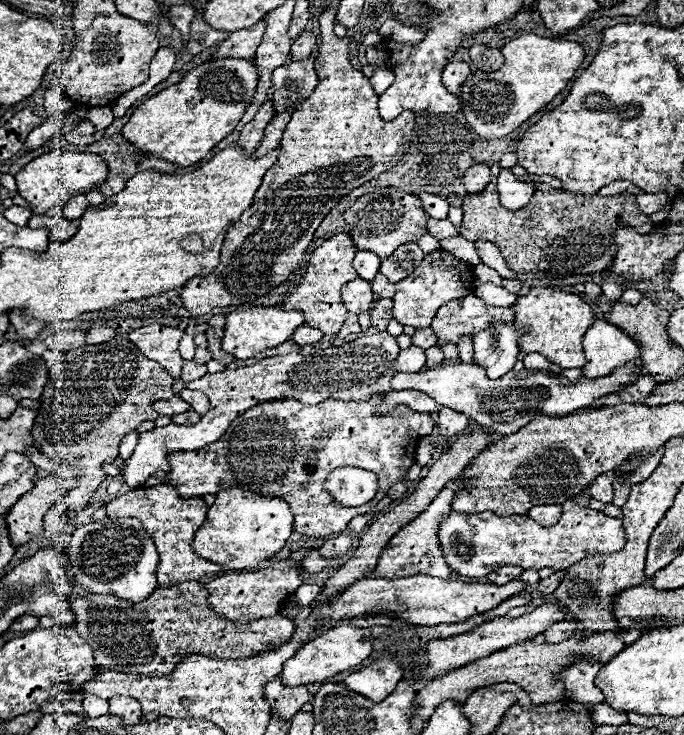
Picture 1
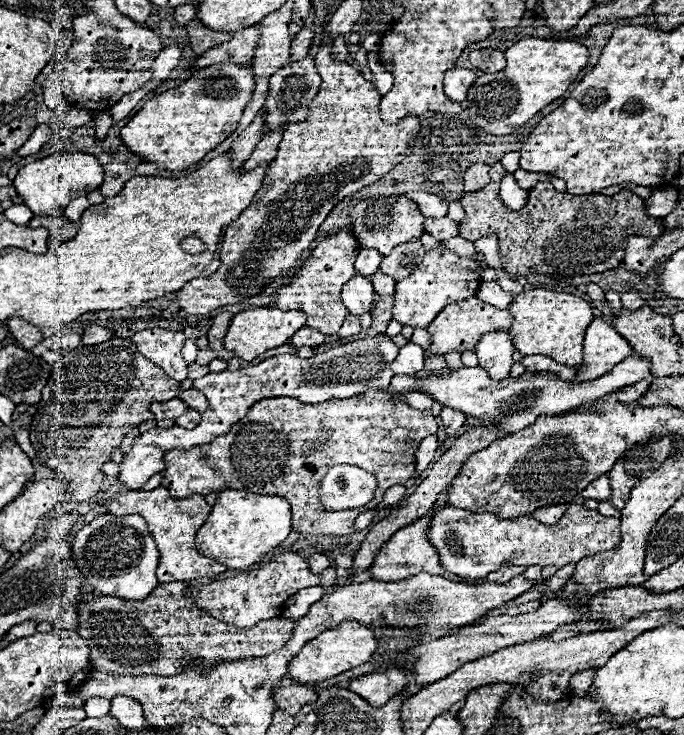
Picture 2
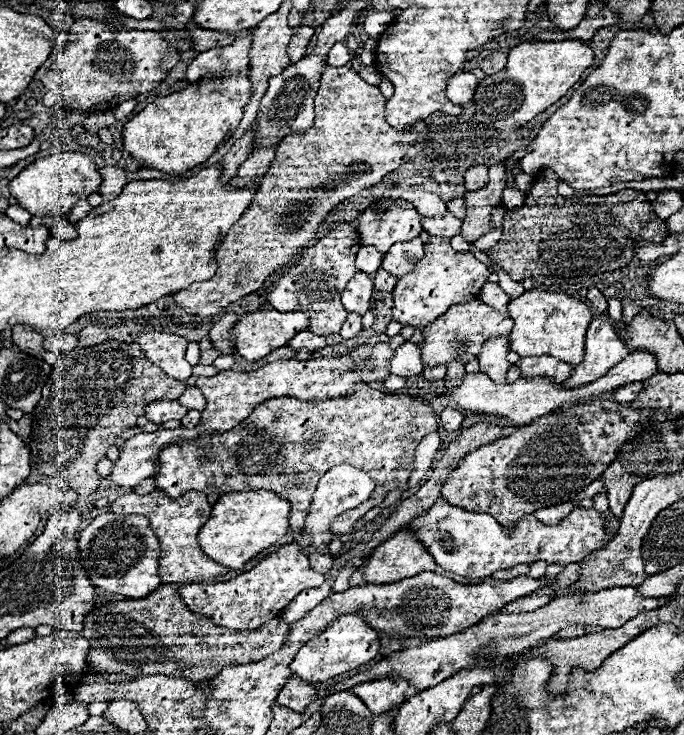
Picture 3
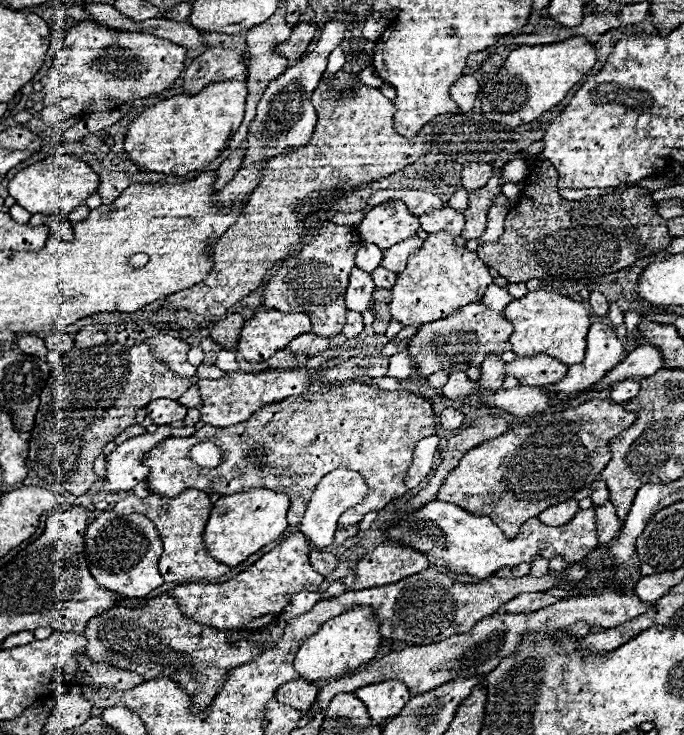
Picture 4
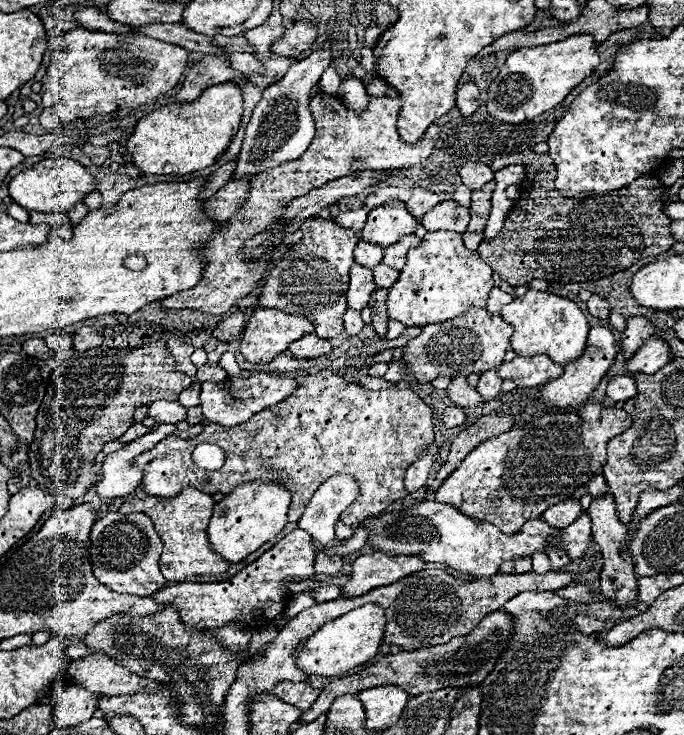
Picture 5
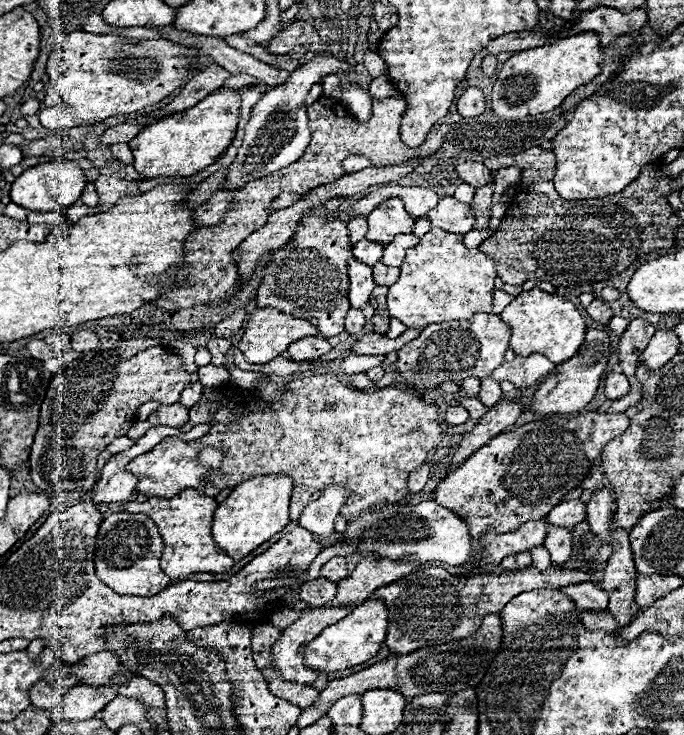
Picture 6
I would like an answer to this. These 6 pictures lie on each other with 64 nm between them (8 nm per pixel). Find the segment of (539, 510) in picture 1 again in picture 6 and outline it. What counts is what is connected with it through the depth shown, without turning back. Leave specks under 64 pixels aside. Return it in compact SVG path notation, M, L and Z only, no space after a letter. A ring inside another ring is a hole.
M570 500L556 504L546 520L554 526L564 526L564 528L574 528L578 522L586 520L586 504L582 500Z

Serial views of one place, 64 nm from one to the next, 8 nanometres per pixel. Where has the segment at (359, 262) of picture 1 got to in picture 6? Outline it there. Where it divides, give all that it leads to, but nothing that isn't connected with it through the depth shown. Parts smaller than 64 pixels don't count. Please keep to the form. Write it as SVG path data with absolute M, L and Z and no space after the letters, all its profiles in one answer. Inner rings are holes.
M364 238L364 240L360 240L360 242L354 244L352 252L354 252L356 260L360 260L360 262L364 262L368 266L374 266L380 260L380 256L382 256L382 248L384 248L382 244L370 242L370 240Z

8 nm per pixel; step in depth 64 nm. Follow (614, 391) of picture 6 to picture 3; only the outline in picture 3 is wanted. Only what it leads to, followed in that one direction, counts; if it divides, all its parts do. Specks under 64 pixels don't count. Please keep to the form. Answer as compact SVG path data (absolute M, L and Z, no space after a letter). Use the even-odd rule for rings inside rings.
M638 382L636 384L624 384L624 386L616 388L614 400L616 402L632 402L632 400L636 400L640 390L642 390L642 384L638 384Z

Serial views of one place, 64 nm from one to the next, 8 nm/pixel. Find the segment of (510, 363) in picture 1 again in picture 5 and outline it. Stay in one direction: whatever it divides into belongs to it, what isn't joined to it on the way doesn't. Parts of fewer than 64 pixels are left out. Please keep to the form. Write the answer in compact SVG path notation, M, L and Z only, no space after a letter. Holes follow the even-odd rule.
M488 370L480 376L480 382L478 382L476 390L482 394L482 398L486 402L490 402L490 400L500 396L500 386L502 386L502 378L496 376L496 370Z

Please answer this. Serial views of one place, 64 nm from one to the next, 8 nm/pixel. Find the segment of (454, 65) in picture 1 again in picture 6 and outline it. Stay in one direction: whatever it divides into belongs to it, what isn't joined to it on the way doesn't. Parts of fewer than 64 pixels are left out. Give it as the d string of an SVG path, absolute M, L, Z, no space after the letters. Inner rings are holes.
M468 88L462 92L462 96L458 98L458 112L464 118L472 118L472 116L480 116L486 110L486 100L482 90L478 88Z

